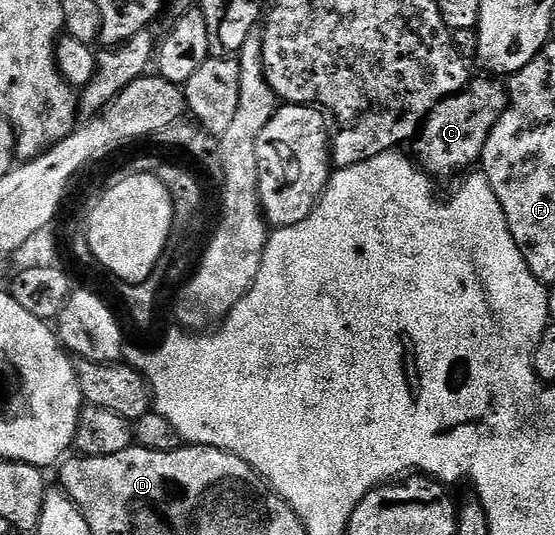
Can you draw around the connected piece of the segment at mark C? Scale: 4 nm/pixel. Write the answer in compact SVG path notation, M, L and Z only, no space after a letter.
M475 77L460 93L448 96L443 102L436 104L436 108L432 108L432 112L422 123L413 143L413 153L418 164L438 180L450 178L461 170L469 171L469 166L481 159L492 128L501 122L502 113L507 109L507 87L490 78Z

